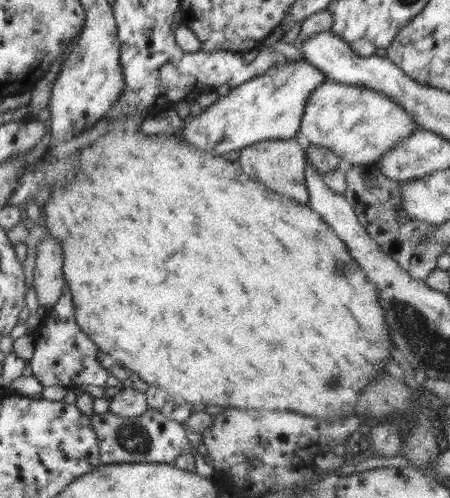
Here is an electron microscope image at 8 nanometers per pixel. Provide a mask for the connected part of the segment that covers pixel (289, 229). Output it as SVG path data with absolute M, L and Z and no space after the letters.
M114 130L108 132L100 138L96 138L96 144L84 146L78 150L79 165L75 173L63 182L63 185L51 190L51 194L46 200L43 212L46 215L47 234L51 234L62 246L63 273L67 287L73 294L72 302L75 306L75 319L78 326L88 335L88 338L97 344L97 347L102 352L110 354L117 364L122 366L130 375L136 379L144 380L149 385L156 385L157 387L167 390L171 395L182 397L184 401L190 403L192 406L200 404L228 406L230 409L266 409L275 411L296 411L298 414L303 414L309 417L320 417L324 412L326 415L336 414L338 416L345 416L340 414L338 410L348 404L354 406L360 398L362 390L365 386L376 376L386 369L386 359L389 359L391 347L391 340L387 329L386 319L384 318L384 309L379 303L379 296L376 287L367 277L367 274L360 268L360 265L351 258L350 250L340 240L340 237L334 232L334 229L311 207L307 204L299 203L297 200L289 196L274 192L270 190L264 183L254 180L249 176L244 176L240 172L241 167L233 163L223 155L216 153L209 153L202 150L189 142L186 142L180 135L175 135L170 131L169 133L161 133L158 135L146 135L142 131L138 132L124 132L124 130Z

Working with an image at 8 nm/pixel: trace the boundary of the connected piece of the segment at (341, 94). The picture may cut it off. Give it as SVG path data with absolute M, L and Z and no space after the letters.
M329 79L318 85L308 97L300 125L298 138L302 138L305 144L329 148L352 165L375 164L383 154L392 150L418 128L410 114L406 114L389 96L363 86Z

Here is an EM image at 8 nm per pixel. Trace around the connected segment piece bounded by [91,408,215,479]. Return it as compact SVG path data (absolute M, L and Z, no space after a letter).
M148 409L140 416L122 418L108 410L104 414L94 413L91 416L99 442L100 461L104 465L124 465L127 463L164 463L173 464L178 455L192 451L195 456L196 472L202 478L210 479L215 474L212 466L208 466L203 456L191 448L191 444L183 423L176 422L161 412Z

